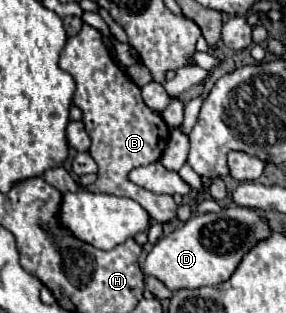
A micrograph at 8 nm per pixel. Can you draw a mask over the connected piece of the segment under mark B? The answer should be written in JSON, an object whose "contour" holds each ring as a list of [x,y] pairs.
{"contour":[[[82,25],[82,31],[74,37],[68,37],[66,47],[60,53],[60,67],[68,71],[76,81],[74,105],[84,113],[82,121],[92,139],[88,153],[98,165],[98,179],[88,187],[92,193],[110,193],[134,199],[140,203],[150,219],[160,223],[176,221],[176,205],[170,195],[156,195],[128,179],[130,169],[144,167],[160,161],[168,139],[170,129],[162,115],[154,113],[144,101],[140,87],[130,79],[130,75],[112,59],[110,49],[102,41],[102,33],[90,25]]]}

